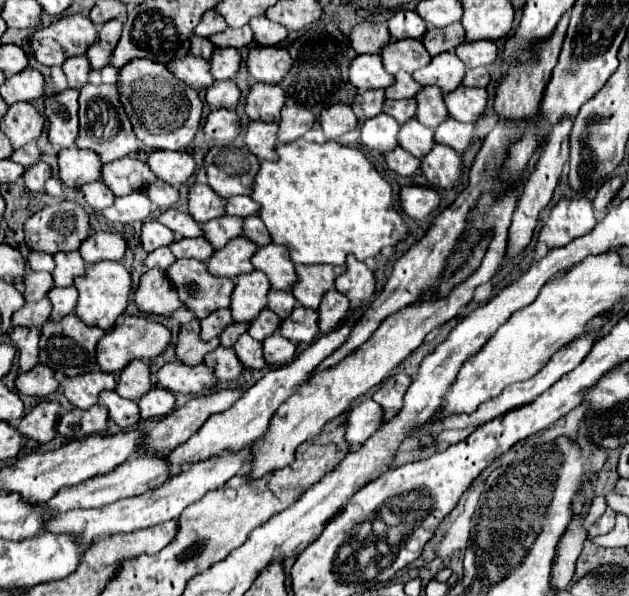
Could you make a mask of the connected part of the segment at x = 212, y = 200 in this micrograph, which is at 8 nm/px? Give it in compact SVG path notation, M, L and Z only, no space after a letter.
M192 185L188 191L188 213L196 223L206 223L214 217L224 215L224 199L216 195L208 185Z

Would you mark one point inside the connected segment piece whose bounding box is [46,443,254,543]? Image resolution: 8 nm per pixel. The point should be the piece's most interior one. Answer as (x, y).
(167, 502)

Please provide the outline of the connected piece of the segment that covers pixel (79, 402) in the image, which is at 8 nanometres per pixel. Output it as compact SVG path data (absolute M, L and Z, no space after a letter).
M82 373L76 377L64 377L60 387L64 389L64 397L78 409L88 409L98 403L98 393L104 389L114 389L118 385L116 373Z

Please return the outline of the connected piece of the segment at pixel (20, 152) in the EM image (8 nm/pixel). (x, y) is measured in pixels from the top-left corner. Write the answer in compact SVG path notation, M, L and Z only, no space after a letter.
M28 143L28 145L16 149L16 151L10 155L10 159L12 159L14 163L20 163L20 165L24 165L24 167L30 167L32 163L36 163L38 157L40 157L40 149L36 147L36 143Z

